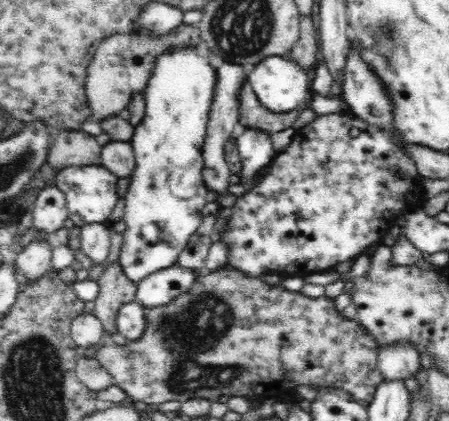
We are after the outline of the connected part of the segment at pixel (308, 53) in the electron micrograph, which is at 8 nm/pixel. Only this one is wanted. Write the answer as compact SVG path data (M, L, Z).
M300 16L299 25L301 33L289 52L291 54L290 59L298 63L304 70L308 70L318 65L321 59L319 39L311 17Z

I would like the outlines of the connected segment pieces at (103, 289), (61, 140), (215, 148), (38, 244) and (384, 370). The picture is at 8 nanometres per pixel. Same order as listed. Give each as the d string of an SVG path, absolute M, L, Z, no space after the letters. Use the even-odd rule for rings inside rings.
M120 263L109 265L98 279L99 293L94 301L93 316L102 324L104 342L111 343L113 333L118 333L118 311L135 298L137 284L130 281Z
M60 130L51 144L48 165L56 174L66 167L104 167L101 159L101 146L94 136L85 131Z
M228 62L221 63L216 70L216 87L215 93L212 94L212 106L208 112L207 133L201 148L201 156L203 156L204 166L201 170L203 182L207 185L208 192L212 199L213 193L222 194L222 198L228 198L228 178L230 178L231 170L228 168L227 159L224 158L224 146L232 137L232 133L238 127L240 103L239 96L241 88L248 81L249 75L244 71L242 65L230 64Z
M53 240L31 241L23 248L15 260L17 272L20 278L28 276L28 278L37 279L44 273L49 272L52 268L52 253L54 244Z
M400 342L380 348L377 365L385 381L404 381L421 368L419 357L412 343Z

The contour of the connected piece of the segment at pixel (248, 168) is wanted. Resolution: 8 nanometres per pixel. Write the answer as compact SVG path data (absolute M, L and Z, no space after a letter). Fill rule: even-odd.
M246 130L236 138L235 144L244 164L240 170L240 184L243 186L257 178L275 159L276 151L272 147L271 136L264 130Z

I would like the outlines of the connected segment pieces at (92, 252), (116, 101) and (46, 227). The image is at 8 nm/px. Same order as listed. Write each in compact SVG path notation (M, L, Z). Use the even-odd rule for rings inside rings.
M92 223L81 227L77 242L81 244L81 251L95 264L104 262L110 252L110 233L108 223Z
M183 22L174 30L158 36L138 31L128 34L114 33L104 38L88 66L88 118L100 124L103 120L118 115L121 110L128 109L130 100L136 94L143 96L148 82L148 66L152 66L152 54L156 54L156 50L164 50L164 46L168 46L168 42L176 42L176 38L192 38L192 42L202 42L199 30Z
M49 184L40 190L40 194L32 206L34 226L42 232L54 232L64 226L68 218L65 194L54 184Z

